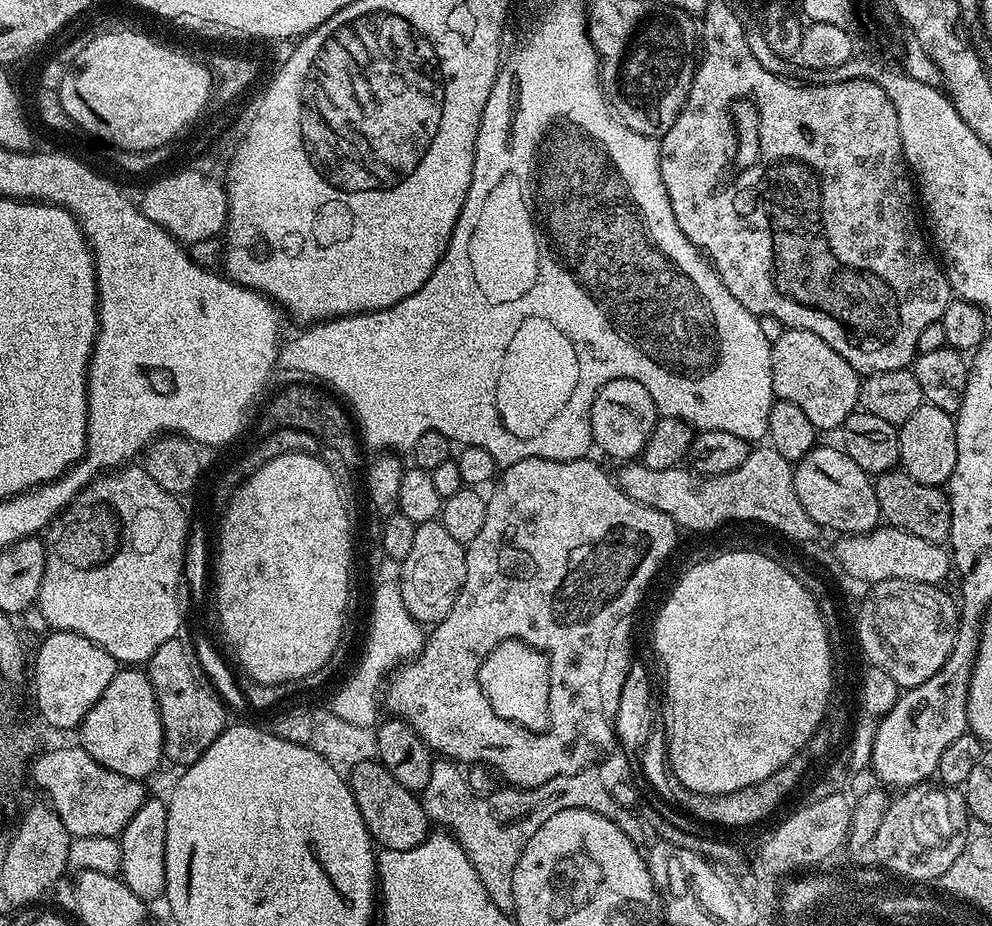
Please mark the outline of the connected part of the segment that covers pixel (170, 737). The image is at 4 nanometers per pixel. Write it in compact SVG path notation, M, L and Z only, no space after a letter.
M184 638L162 642L162 646L158 646L158 650L154 650L154 654L148 659L146 671L148 681L154 686L154 694L164 727L164 760L167 763L180 764L179 766L198 762L198 758L202 758L202 754L206 754L206 750L210 750L212 743L224 732L229 723L230 712L219 694L212 688L202 666L199 665L193 645L188 640L184 641Z

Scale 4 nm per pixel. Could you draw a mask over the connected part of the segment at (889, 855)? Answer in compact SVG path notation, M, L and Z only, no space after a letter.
M925 782L903 789L897 796L900 797L889 803L886 818L882 818L882 826L878 826L878 834L874 834L870 845L870 852L876 855L875 863L894 874L904 872L917 880L954 866L954 858L962 854L970 823L963 791L956 786Z

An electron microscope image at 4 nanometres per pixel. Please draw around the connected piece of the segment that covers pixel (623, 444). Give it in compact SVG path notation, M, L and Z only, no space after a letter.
M618 378L606 382L592 403L590 410L590 436L608 456L619 462L632 462L643 453L646 442L654 430L658 413L654 406L654 398L650 398L650 390L642 386L642 382L634 382L630 378Z

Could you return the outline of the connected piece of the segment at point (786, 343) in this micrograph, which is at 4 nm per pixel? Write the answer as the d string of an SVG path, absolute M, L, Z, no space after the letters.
M788 328L772 345L772 390L779 399L794 402L814 422L818 430L839 429L860 403L861 377L818 334L801 328Z

